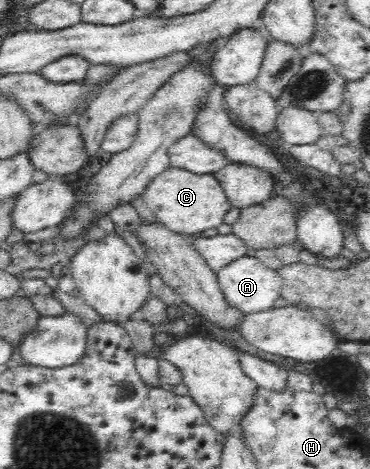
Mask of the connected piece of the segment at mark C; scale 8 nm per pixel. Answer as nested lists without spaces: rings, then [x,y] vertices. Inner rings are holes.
[[[169,167],[154,177],[142,196],[131,203],[138,216],[151,224],[164,224],[180,235],[209,234],[223,223],[231,204],[213,174],[193,174],[188,170]]]

